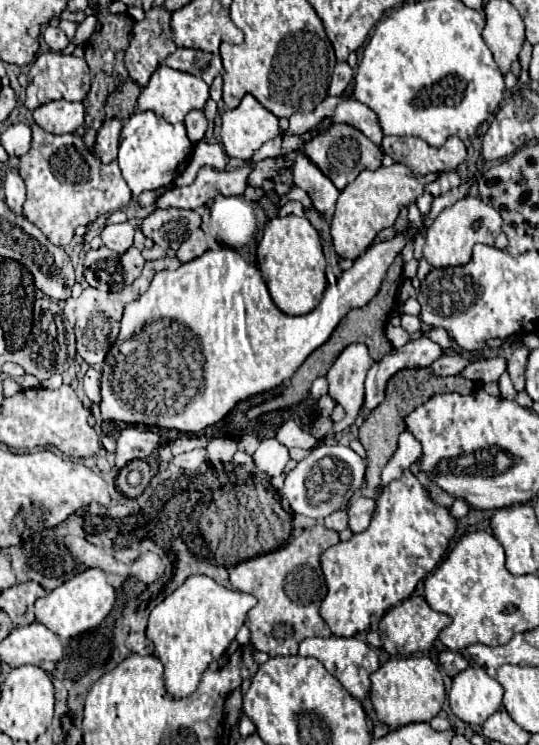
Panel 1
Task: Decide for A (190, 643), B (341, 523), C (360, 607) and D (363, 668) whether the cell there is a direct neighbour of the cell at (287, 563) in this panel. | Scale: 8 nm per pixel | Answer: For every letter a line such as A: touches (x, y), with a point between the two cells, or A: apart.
A: touches (249, 610)
B: touches (329, 528)
C: touches (325, 587)
D: touches (312, 637)

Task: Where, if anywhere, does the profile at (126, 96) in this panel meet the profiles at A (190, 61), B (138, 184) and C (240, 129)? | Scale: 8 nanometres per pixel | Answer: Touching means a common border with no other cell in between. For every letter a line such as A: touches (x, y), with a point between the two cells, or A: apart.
A: apart
B: touches (130, 115)
C: apart

